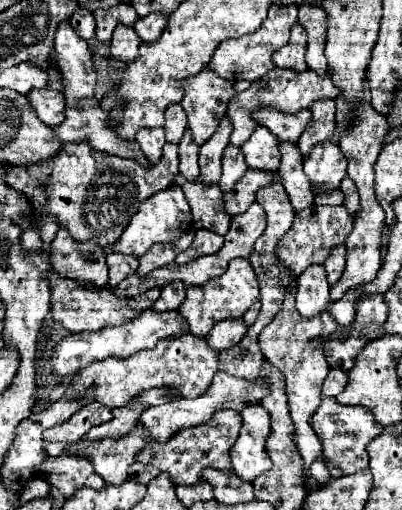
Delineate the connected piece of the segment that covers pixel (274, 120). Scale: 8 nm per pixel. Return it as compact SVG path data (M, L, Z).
M260 108L254 118L266 126L282 142L298 142L306 126L310 124L310 110L300 110L298 114L282 114L274 108Z

